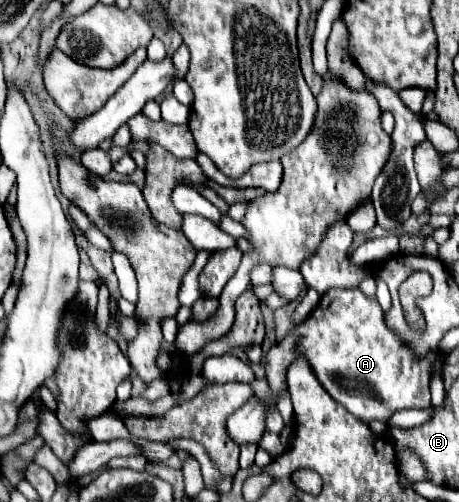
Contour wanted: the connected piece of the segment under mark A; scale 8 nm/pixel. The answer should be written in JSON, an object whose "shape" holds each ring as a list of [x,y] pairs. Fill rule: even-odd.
{"shape":[[[330,290],[330,292],[326,292],[326,294],[322,294],[322,298],[320,298],[320,302],[318,302],[318,306],[312,310],[312,314],[302,322],[302,326],[298,326],[298,338],[284,338],[282,342],[278,342],[276,346],[274,346],[272,350],[270,350],[270,354],[268,354],[268,380],[270,380],[270,386],[272,386],[272,390],[274,390],[274,396],[278,396],[278,392],[284,388],[284,380],[286,380],[286,370],[288,370],[288,366],[290,366],[290,362],[298,356],[298,354],[304,354],[306,358],[308,358],[308,362],[310,362],[310,366],[312,366],[312,370],[318,374],[318,380],[322,380],[322,386],[330,392],[330,396],[336,400],[336,402],[340,402],[342,406],[346,406],[346,410],[350,412],[350,414],[354,414],[358,420],[362,420],[364,424],[370,424],[372,420],[380,420],[380,422],[386,422],[396,410],[404,410],[404,408],[416,408],[416,410],[426,410],[426,408],[430,408],[430,390],[428,390],[428,380],[430,380],[430,372],[432,372],[432,366],[434,366],[434,362],[438,360],[438,352],[434,350],[434,352],[428,352],[426,356],[418,356],[412,348],[410,348],[410,344],[408,342],[404,342],[392,328],[388,328],[386,326],[386,322],[384,322],[384,312],[382,312],[382,308],[380,308],[380,304],[376,302],[376,300],[372,300],[372,298],[368,298],[368,296],[364,296],[360,290]],[[294,344],[300,344],[298,346],[298,350],[296,352],[292,352],[292,348],[294,348]]]}

